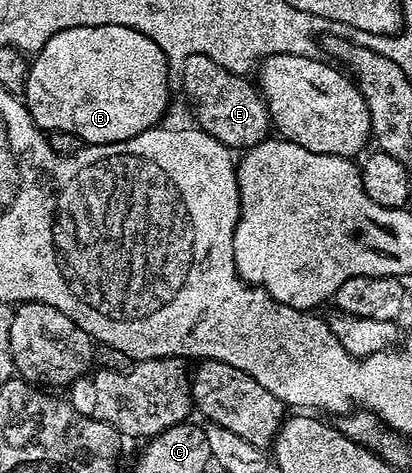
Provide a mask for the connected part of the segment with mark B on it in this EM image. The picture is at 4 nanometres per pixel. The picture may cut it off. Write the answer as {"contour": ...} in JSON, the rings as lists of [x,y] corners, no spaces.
{"contour":[[[101,25],[100,27],[74,27],[65,29],[53,37],[49,37],[46,45],[30,60],[27,69],[27,86],[25,88],[25,102],[27,112],[33,117],[33,121],[39,126],[39,130],[48,133],[50,131],[64,131],[83,139],[84,144],[92,143],[120,143],[129,137],[137,137],[143,131],[156,126],[159,119],[167,111],[167,87],[169,88],[169,68],[163,51],[145,33],[137,29],[129,29],[121,25]]]}

